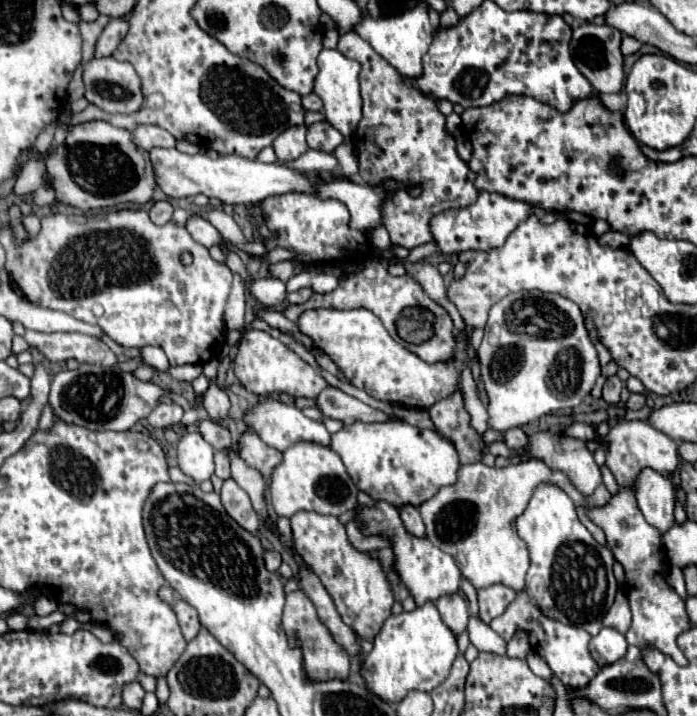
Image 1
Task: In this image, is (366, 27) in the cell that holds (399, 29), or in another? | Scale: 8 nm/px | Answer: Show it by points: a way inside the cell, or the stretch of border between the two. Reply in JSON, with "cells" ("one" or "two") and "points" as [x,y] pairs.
{"cells":"one","points":[[383,30]]}

